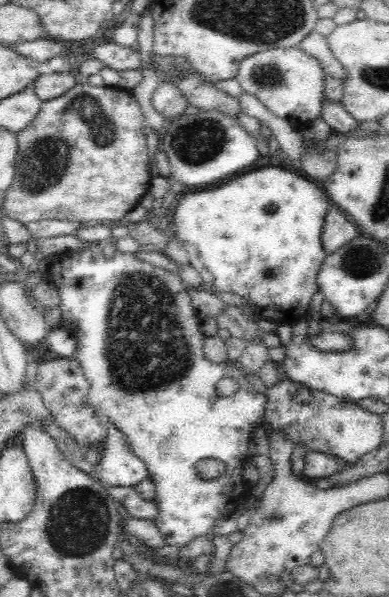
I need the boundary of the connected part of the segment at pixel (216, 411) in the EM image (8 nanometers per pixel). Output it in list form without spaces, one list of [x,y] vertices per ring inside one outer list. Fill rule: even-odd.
[[[96,248],[91,250],[86,249],[81,251],[81,253],[70,253],[55,257],[53,263],[59,263],[59,265],[61,265],[61,275],[63,275],[65,283],[67,283],[67,286],[64,288],[65,291],[59,291],[58,293],[60,295],[60,306],[63,313],[63,318],[59,327],[65,329],[75,337],[76,348],[73,350],[71,357],[75,358],[80,363],[84,376],[90,385],[87,402],[89,402],[91,407],[105,413],[110,420],[110,425],[114,425],[123,432],[133,453],[139,459],[142,459],[145,466],[147,466],[148,478],[151,479],[155,486],[155,495],[153,496],[152,502],[157,508],[157,513],[152,520],[155,527],[159,530],[161,537],[163,537],[163,541],[165,541],[167,545],[185,548],[191,541],[199,542],[200,537],[211,538],[215,523],[217,523],[219,519],[232,516],[235,511],[243,508],[246,504],[245,500],[252,495],[251,489],[253,484],[243,479],[242,473],[243,467],[245,467],[247,461],[252,458],[249,447],[255,427],[263,422],[267,396],[256,391],[251,385],[251,382],[242,373],[241,368],[235,366],[235,363],[213,363],[207,359],[204,352],[206,335],[201,330],[202,319],[193,307],[189,294],[182,286],[180,278],[176,275],[160,267],[153,267],[143,260],[137,260],[131,253],[123,254],[116,251],[113,259],[106,259],[102,255],[101,250]],[[225,377],[230,377],[239,384],[237,392],[229,397],[221,397],[215,393],[215,385],[217,385],[217,382],[221,381],[221,379],[225,379]],[[205,457],[213,457],[213,459],[219,459],[225,462],[227,471],[219,478],[212,480],[199,478],[195,470],[195,465],[200,459],[205,459]]]

